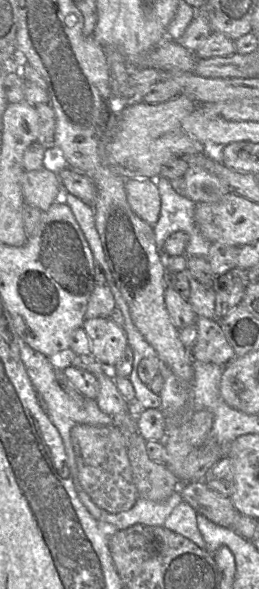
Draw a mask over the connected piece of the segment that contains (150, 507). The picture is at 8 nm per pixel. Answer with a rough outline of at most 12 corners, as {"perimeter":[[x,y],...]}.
{"perimeter":[[173,492],[159,502],[138,497],[120,513],[103,510],[100,521],[117,530],[163,526],[183,501]]}

